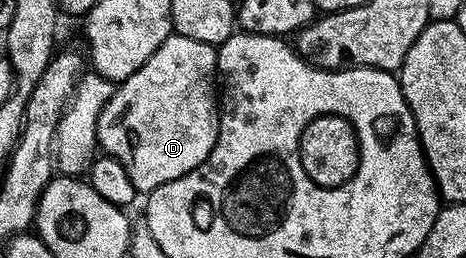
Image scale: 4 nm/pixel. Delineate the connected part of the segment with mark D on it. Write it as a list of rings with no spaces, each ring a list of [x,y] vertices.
[[[170,35],[166,42],[128,80],[114,89],[112,98],[100,110],[98,147],[116,160],[129,174],[136,193],[152,192],[165,182],[173,182],[189,174],[213,150],[219,137],[220,105],[217,103],[216,45],[193,42],[193,38]]]

